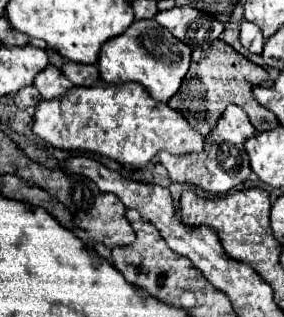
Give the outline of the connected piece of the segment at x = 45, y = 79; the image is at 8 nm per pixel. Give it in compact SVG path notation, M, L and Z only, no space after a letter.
M49 65L45 71L37 73L35 87L43 99L55 99L59 95L65 95L73 87L73 83L65 79L65 75L57 67Z

